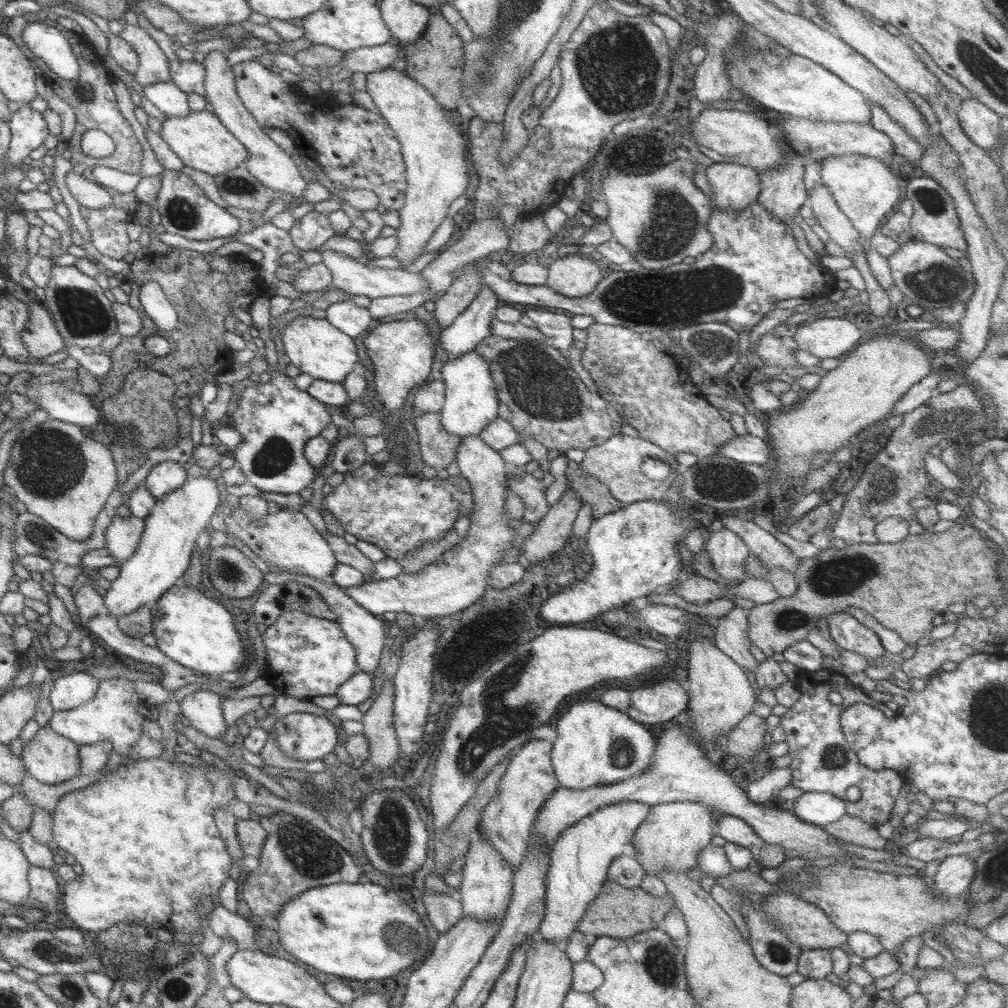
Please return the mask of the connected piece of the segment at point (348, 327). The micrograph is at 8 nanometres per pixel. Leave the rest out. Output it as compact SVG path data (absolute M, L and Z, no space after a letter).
M348 299L330 300L324 318L334 325L334 328L352 338L360 336L372 326L372 316L368 308L358 306Z

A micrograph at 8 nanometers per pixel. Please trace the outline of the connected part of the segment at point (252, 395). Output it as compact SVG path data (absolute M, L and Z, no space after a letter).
M261 296L255 299L248 311L265 344L270 382L246 387L242 396L238 395L238 407L228 414L228 426L242 436L238 447L232 450L232 457L244 473L245 481L263 493L298 494L300 490L311 486L316 477L316 470L304 454L306 441L320 436L332 422L332 415L324 403L310 396L307 391L298 389L292 379L278 369L279 356L270 335L270 298Z

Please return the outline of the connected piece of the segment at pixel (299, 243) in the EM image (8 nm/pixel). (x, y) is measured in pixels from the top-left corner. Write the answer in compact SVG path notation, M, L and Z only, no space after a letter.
M316 211L308 212L296 220L289 234L294 246L300 250L317 250L326 240L336 236L329 219Z

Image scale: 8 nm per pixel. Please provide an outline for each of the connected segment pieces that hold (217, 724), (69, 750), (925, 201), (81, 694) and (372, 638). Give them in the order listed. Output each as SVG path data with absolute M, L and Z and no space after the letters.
M198 690L179 702L179 718L198 732L215 739L222 738L228 729L222 716L222 700L216 692Z
M40 727L36 736L25 744L20 760L32 778L48 785L58 785L80 774L80 746L73 740L56 734L50 727Z
M912 177L906 188L906 198L911 201L913 215L909 221L910 232L913 240L928 242L940 248L954 248L965 252L967 242L960 228L960 222L955 212L955 205L950 195L934 179L923 177Z
M67 672L54 679L48 700L54 711L72 710L92 700L99 682L85 672Z
M334 585L330 586L330 588L318 589L316 592L328 603L328 606L330 606L338 618L336 622L339 624L344 637L354 646L358 671L368 672L368 674L372 675L374 670L378 668L380 656L382 656L382 650L384 650L387 640L387 633L384 631L385 626L382 623L382 619L366 611L362 606L358 606L358 604L354 603L351 599L348 599L340 587Z

